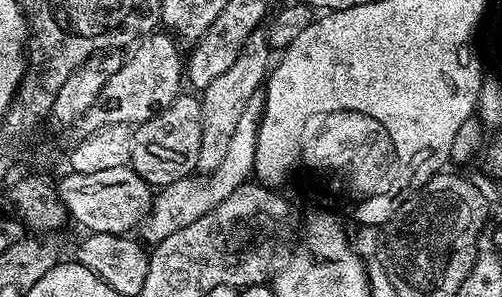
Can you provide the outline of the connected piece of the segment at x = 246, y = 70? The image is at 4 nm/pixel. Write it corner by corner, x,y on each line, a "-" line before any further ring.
257,29
244,42
242,53
238,53
238,61
222,73
222,77
214,77
210,85
202,92
201,105
201,151
198,153
197,168
201,172
211,173
226,154
226,147
233,136
234,129
238,128
238,119
242,116
246,101
265,86
266,76
270,71
270,48
268,37
263,30

